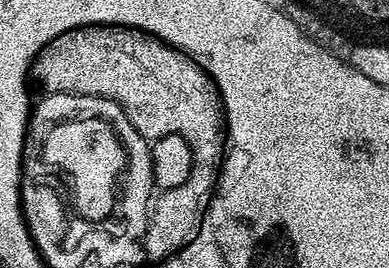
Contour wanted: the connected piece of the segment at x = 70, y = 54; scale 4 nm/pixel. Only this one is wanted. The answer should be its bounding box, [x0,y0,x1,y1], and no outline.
[31,31,226,211]

